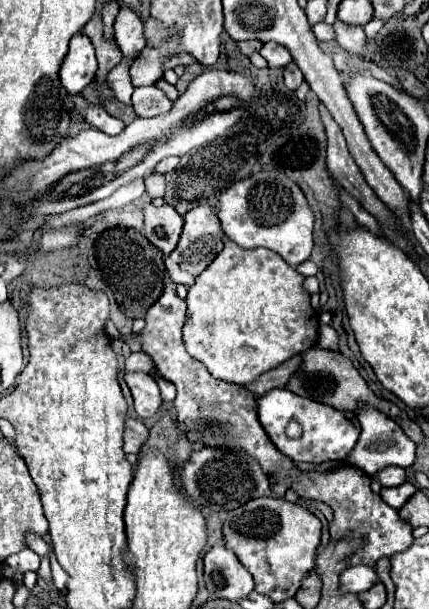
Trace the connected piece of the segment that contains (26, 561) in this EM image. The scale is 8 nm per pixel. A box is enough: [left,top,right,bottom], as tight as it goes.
[19,549,39,573]

